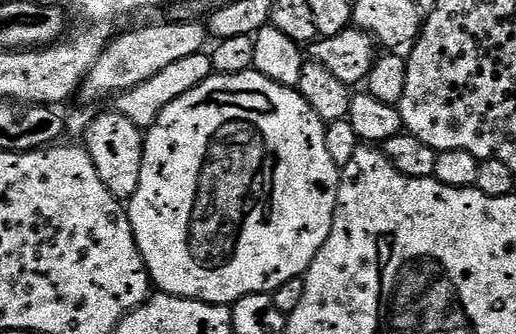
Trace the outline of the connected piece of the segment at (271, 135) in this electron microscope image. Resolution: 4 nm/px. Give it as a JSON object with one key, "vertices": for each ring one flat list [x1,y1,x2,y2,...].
{"vertices":[[254,68,246,72,238,72,237,74,213,73,212,77,205,80,202,84,198,84,198,88,190,88,190,92,186,92,186,96,178,96,178,100,174,100,174,104,166,104,166,108,162,108,158,120,154,120,154,124,147,127,144,134,142,176,138,176,138,188,134,192,134,196,127,199,126,202,128,219,132,225,132,231,136,237,138,248,142,252,142,260,148,269,149,279,154,283,155,289,165,294,173,294,175,298,193,298,196,302,208,302,211,306,231,307,233,302,242,300,242,296,272,294,278,288,282,288,282,284,286,284,286,280,294,280,307,274,314,256,318,256,322,244,326,244,326,236,330,236,330,228,332,227,334,212,336,211,336,201,338,200,338,188,340,187,341,167,336,166,334,160,330,160,330,152,326,149,325,125,326,123,318,116,318,112,314,112,314,108,310,108,310,104,306,104,306,100,300,95,299,89,278,84,274,80,262,76]]}

